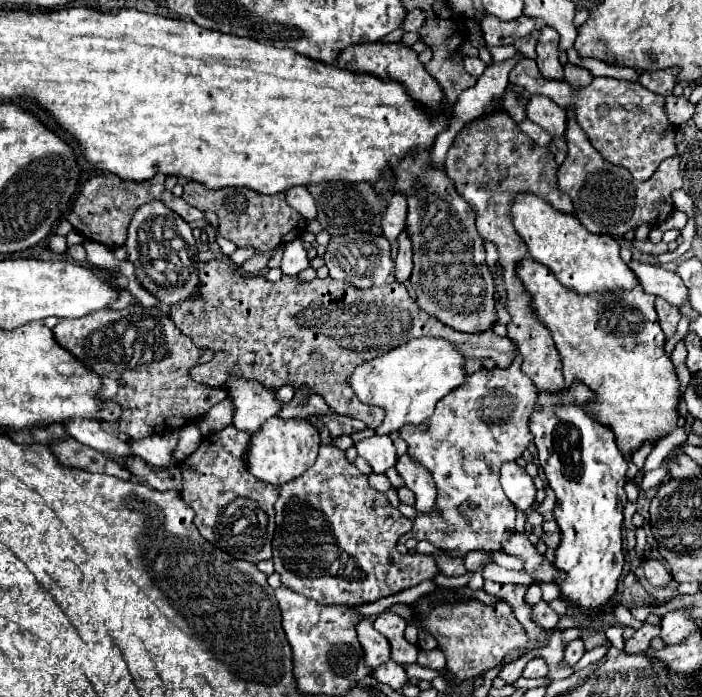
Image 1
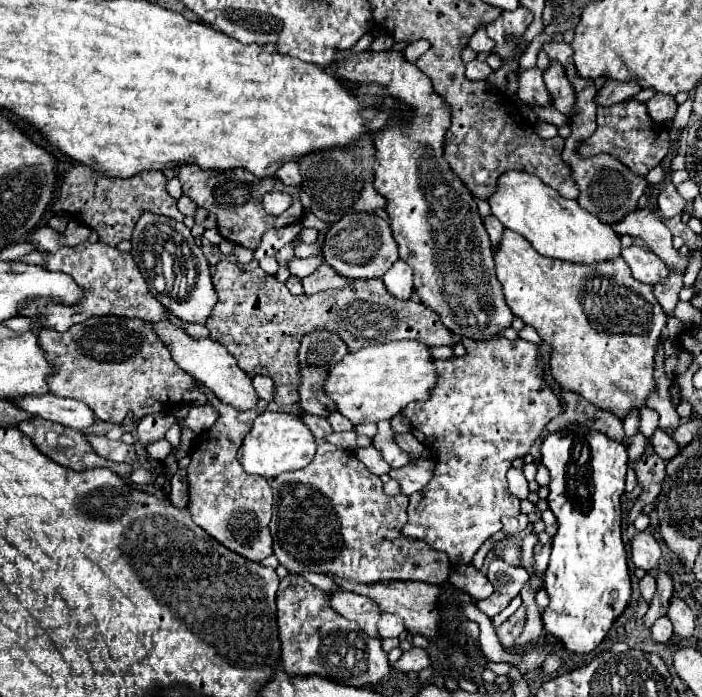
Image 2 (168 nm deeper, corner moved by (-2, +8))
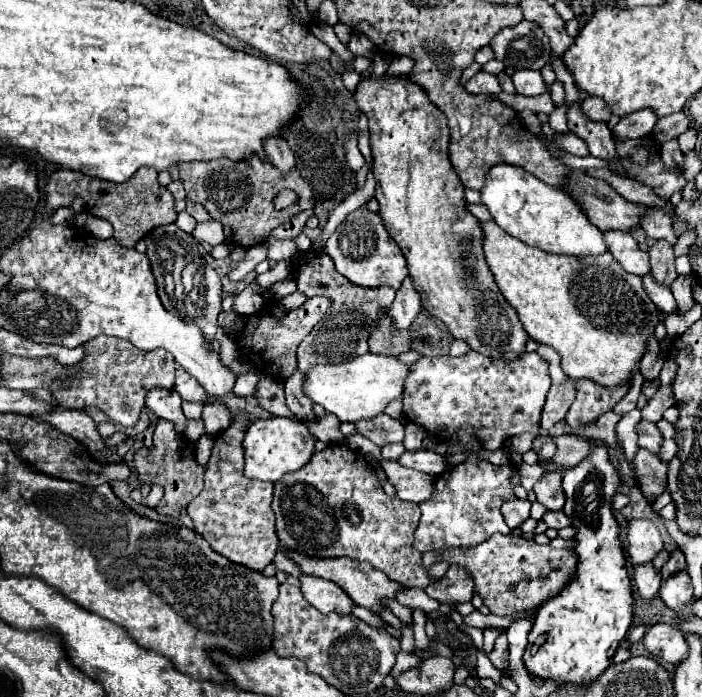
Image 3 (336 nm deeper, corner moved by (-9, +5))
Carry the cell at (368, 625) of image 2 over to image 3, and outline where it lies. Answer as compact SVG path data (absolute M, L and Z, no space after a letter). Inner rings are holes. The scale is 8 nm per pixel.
M301 576L299 582L301 582L301 592L307 598L307 602L313 604L323 614L329 614L329 612L337 612L337 614L345 614L345 616L351 614L353 602L331 580Z

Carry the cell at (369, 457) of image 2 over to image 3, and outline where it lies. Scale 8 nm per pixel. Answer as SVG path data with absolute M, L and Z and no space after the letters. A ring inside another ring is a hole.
M389 444L389 446L383 446L383 448L381 448L381 458L383 458L383 460L397 460L403 450L405 450L403 444Z

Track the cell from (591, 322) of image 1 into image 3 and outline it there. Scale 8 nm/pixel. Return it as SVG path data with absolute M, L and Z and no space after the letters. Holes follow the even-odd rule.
M493 220L481 222L485 232L485 258L495 274L497 286L503 292L505 300L517 310L521 324L535 342L551 346L561 356L561 368L571 380L589 378L605 388L629 386L633 382L635 360L641 360L647 350L647 340L653 336L655 326L659 324L661 310L649 300L643 280L633 276L613 260L613 254L605 252L591 258L575 256L557 256L547 254L541 248L527 246L525 242L509 236Z

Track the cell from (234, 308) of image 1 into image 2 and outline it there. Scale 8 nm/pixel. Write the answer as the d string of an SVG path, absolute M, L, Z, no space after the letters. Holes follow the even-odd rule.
M222 259L214 267L212 281L218 303L206 321L210 339L222 343L230 355L236 357L238 367L248 375L270 377L274 381L274 401L278 405L298 403L298 341L318 327L338 333L350 351L400 339L414 339L430 347L454 345L452 333L446 331L432 309L414 301L398 301L386 291L382 279L350 281L346 289L338 291L328 289L314 295L292 295L284 283L274 275L266 275L260 267L242 271L234 261Z

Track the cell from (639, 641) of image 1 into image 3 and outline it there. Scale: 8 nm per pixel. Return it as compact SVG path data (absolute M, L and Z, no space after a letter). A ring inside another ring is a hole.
M675 550L675 552L671 554L671 558L667 560L667 564L661 568L663 582L665 582L669 576L673 576L673 574L677 574L677 572L681 572L681 570L685 570L685 558L683 558L683 554L681 554L679 550Z

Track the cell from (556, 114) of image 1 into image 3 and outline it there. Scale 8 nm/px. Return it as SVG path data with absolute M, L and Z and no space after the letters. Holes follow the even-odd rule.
M517 70L513 74L513 84L517 94L523 94L523 96L539 96L547 92L547 84L539 70Z

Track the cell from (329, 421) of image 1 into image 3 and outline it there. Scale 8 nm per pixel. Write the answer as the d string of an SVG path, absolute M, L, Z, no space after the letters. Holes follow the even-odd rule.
M299 252L297 254L297 262L295 262L295 270L293 270L293 278L297 282L297 290L303 292L307 298L323 294L329 296L333 300L331 310L323 316L323 320L311 330L311 334L307 338L303 338L303 342L297 348L297 366L299 370L305 374L309 372L309 368L317 366L317 364L327 364L327 362L345 362L351 360L355 356L367 354L367 338L373 330L373 326L377 324L377 312L379 308L391 306L393 298L395 298L395 290L393 288L361 288L353 282L349 282L345 276L341 276L335 270L333 260L327 254L317 254L317 252Z

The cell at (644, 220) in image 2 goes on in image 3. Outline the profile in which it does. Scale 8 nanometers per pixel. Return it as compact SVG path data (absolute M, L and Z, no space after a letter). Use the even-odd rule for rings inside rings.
M573 170L569 174L569 180L565 184L567 194L571 194L577 202L581 202L583 210L587 212L589 220L599 226L603 232L605 230L621 230L621 232L633 232L639 228L641 224L641 216L645 216L645 212L649 212L649 208L645 204L635 204L635 202L627 202L625 198L621 198L605 180L599 178L591 178L587 176L583 170Z

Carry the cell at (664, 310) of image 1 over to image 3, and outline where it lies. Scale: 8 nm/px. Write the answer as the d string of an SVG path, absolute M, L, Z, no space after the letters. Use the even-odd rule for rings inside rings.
M657 240L649 248L649 258L651 258L651 270L653 270L651 276L653 276L653 280L657 280L657 284L671 286L671 282L677 278L673 246L667 240Z

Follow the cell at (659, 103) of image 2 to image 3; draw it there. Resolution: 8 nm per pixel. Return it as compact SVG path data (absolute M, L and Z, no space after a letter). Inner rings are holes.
M645 108L645 112L633 112L633 116L623 116L617 126L613 128L613 134L621 140L625 138L641 138L645 134L651 134L655 124L657 124L657 116L653 116L653 112L649 112L649 108Z

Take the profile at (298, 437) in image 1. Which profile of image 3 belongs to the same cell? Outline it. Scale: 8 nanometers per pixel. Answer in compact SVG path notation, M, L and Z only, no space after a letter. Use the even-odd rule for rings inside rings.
M275 416L267 420L255 420L247 428L243 448L245 448L245 476L251 480L277 482L283 478L283 474L295 472L309 462L309 458L315 452L315 440L301 420Z

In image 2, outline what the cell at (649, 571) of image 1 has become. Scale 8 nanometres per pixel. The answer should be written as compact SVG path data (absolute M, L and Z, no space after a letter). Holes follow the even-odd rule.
M636 533L630 539L632 563L644 571L656 571L660 559L660 545L650 533Z

